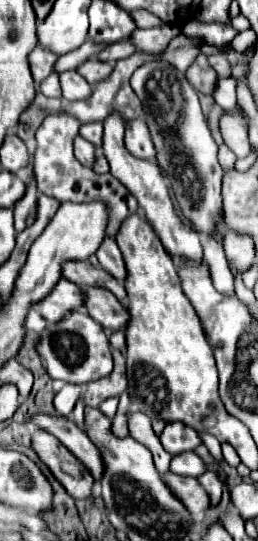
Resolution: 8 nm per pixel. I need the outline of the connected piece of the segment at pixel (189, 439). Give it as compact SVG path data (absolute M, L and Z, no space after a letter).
M166 422L162 434L158 436L162 446L172 454L178 456L182 452L194 450L200 444L200 436L196 430L190 430L190 426L182 422Z

